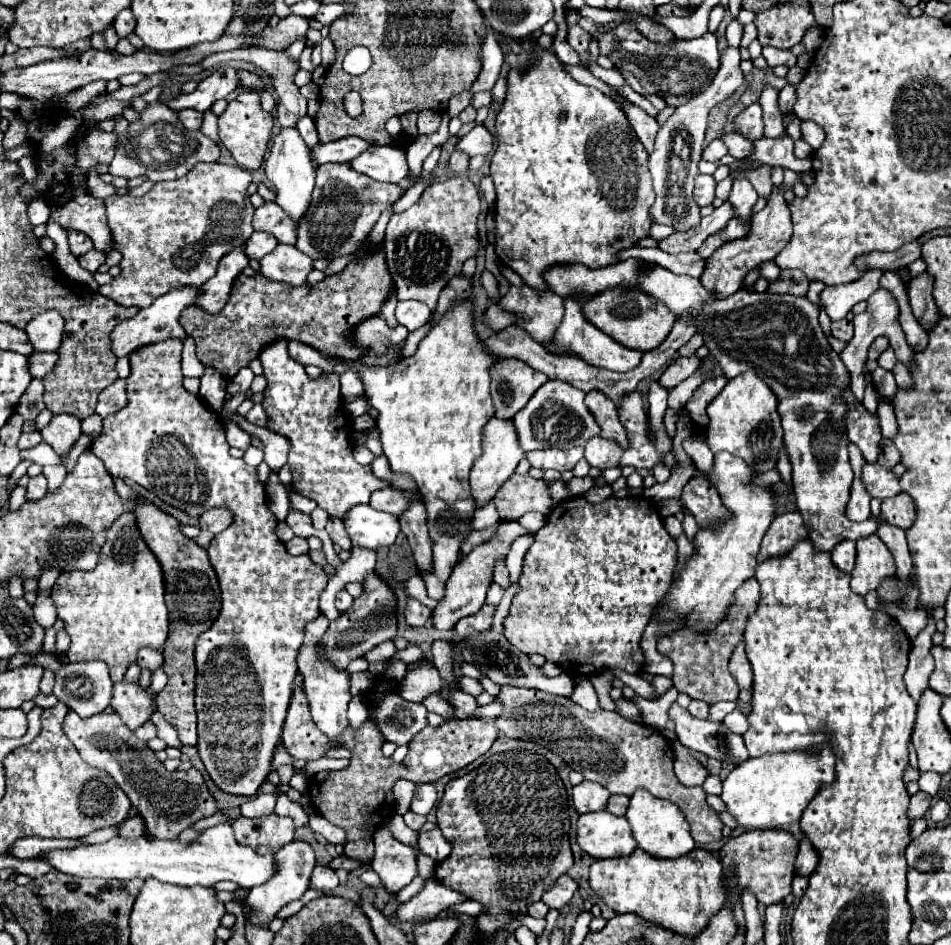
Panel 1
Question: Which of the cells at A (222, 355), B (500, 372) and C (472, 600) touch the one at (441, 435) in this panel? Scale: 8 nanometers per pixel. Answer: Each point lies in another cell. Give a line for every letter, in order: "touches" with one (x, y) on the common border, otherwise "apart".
A: touches (343, 358)
B: touches (489, 387)
C: touches (446, 581)

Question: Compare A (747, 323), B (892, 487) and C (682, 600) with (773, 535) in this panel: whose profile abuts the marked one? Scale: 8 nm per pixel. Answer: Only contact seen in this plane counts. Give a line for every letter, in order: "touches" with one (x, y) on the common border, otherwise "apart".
A: touches (803, 522)
B: apart
C: touches (761, 541)

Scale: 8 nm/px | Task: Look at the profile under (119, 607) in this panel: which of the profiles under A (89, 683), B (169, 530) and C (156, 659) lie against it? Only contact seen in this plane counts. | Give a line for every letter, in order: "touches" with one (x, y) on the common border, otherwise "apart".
A: touches (94, 659)
B: touches (161, 571)
C: touches (147, 647)

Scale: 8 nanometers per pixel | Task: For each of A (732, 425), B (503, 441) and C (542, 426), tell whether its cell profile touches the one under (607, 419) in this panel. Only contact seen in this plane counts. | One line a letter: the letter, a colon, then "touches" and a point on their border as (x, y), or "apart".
A: apart
B: apart
C: touches (592, 414)

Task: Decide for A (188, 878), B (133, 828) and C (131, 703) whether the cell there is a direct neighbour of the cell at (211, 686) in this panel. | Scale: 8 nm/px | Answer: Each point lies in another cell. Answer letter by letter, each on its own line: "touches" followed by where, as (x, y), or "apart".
A: apart
B: apart
C: apart

